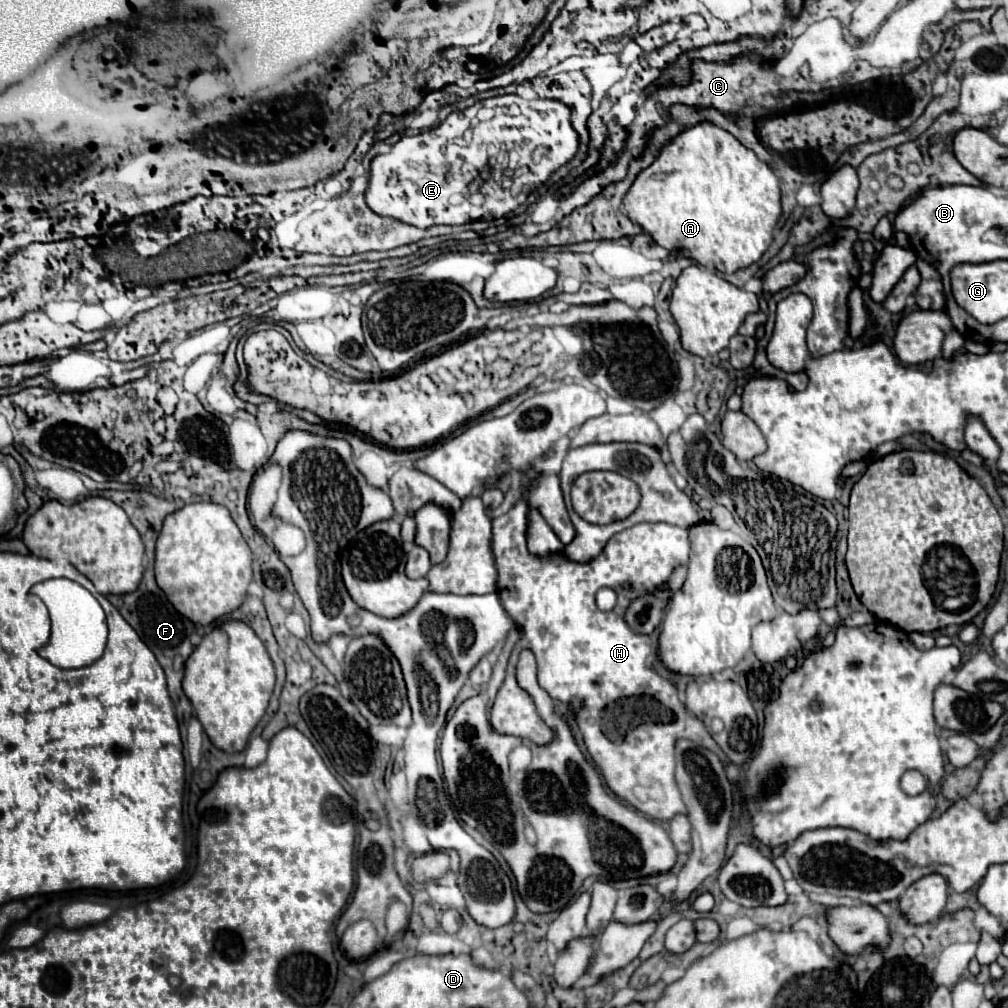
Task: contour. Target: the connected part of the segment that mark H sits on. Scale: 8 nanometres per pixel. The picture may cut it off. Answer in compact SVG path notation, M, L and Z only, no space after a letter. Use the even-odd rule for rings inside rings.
M517 503L511 511L497 517L493 521L493 553L499 571L497 593L505 611L515 619L515 623L523 629L521 641L515 645L507 679L501 685L497 699L491 707L491 725L499 735L515 735L527 739L527 715L531 697L527 691L515 685L515 667L519 653L523 649L533 651L539 669L539 685L557 701L579 701L579 725L583 729L585 745L597 763L607 787L623 799L627 805L647 813L649 817L657 817L663 821L671 821L671 817L679 813L687 813L679 787L675 783L675 743L679 739L689 739L701 747L709 747L719 759L725 763L727 757L715 745L713 737L707 733L703 721L691 715L685 703L677 697L677 687L665 679L661 679L655 671L645 667L647 655L651 653L651 637L643 637L641 633L631 633L631 627L623 621L623 613L627 605L635 597L653 593L659 585L667 583L673 575L675 567L687 565L689 559L689 529L667 525L667 523L639 523L633 525L607 543L603 553L589 563L573 563L565 555L537 557L527 551L527 503ZM623 583L631 583L633 589L623 589ZM601 587L609 587L617 593L617 605L613 611L603 613L595 605L595 595Z

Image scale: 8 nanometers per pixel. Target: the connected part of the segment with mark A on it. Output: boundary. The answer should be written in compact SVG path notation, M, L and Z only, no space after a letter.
M699 123L697 127L693 129L687 129L683 131L679 137L675 137L667 147L663 147L661 155L657 157L657 161L647 167L645 171L639 173L639 177L635 179L633 187L629 189L627 197L625 197L625 211L629 215L629 219L633 223L639 223L643 227L645 233L649 233L653 237L653 241L669 251L679 251L683 257L689 257L689 259L695 259L701 267L705 269L715 269L719 273L735 273L739 269L745 269L749 267L751 263L759 261L761 255L767 251L767 247L771 245L773 241L773 229L777 227L777 221L781 217L781 191L779 191L779 179L775 177L775 173L769 169L767 163L759 161L757 155L753 151L749 151L747 147L743 147L733 135L729 135L727 131L711 125L711 123Z

